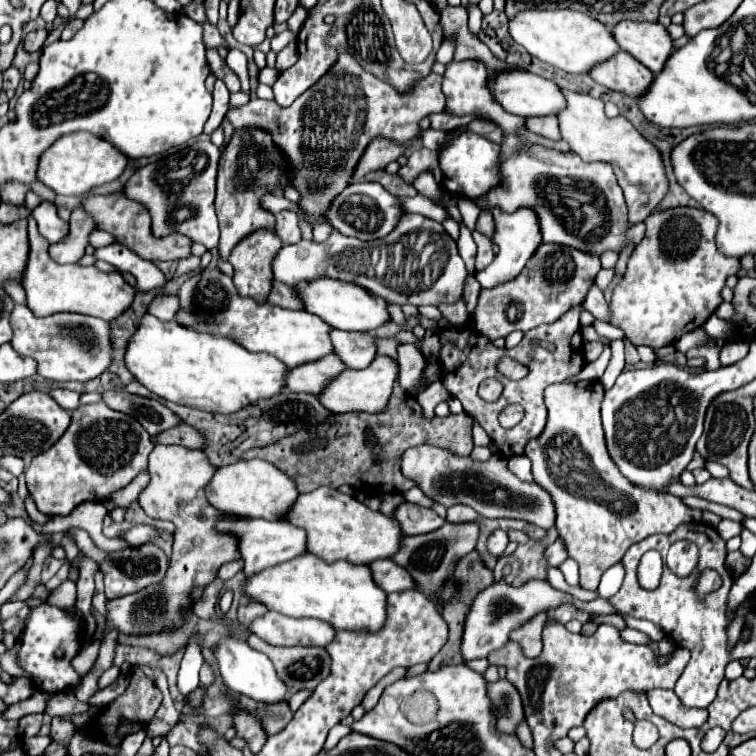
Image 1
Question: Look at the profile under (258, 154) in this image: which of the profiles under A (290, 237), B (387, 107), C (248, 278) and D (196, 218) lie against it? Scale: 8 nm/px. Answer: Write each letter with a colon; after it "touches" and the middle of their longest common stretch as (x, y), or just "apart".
A: touches (274, 222)
B: touches (274, 144)
C: touches (244, 237)
D: touches (214, 198)

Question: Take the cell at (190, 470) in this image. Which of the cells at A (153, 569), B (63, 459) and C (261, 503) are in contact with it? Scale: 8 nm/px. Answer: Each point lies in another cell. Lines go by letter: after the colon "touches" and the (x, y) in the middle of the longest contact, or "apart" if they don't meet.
A: touches (145, 589)
B: touches (148, 458)
C: touches (206, 497)

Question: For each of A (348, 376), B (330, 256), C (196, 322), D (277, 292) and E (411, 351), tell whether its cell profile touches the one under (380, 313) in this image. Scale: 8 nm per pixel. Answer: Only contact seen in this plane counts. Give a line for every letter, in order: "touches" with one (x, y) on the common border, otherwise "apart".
A: apart
B: touches (346, 282)
C: touches (319, 317)
D: touches (298, 298)
E: apart

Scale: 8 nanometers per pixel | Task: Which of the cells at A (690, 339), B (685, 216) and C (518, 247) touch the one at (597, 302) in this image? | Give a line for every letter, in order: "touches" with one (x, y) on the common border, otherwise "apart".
A: apart
B: touches (609, 313)
C: apart

